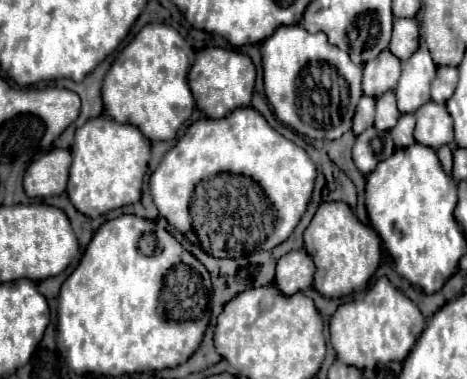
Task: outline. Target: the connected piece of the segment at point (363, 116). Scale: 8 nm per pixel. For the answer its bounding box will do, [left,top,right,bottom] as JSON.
[354,95,374,135]

